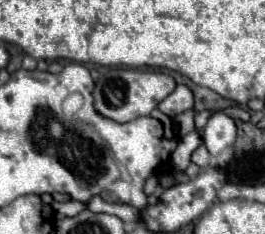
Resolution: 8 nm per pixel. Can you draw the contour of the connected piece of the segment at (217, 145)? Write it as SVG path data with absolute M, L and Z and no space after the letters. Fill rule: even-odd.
M215 111L205 125L203 141L211 155L221 153L225 147L233 145L235 141L235 121L229 115Z

